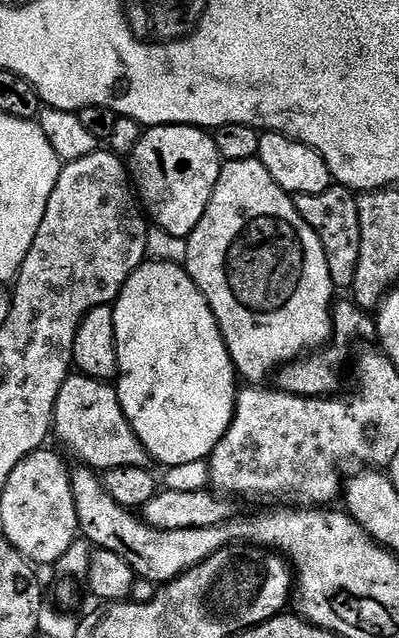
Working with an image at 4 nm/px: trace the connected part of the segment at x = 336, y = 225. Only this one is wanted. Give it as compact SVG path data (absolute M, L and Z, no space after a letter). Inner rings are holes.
M331 185L324 193L300 193L293 196L296 213L304 217L306 224L320 237L324 245L324 257L328 261L328 277L332 277L335 289L353 288L356 281L356 265L360 262L360 209L358 195L349 187Z

